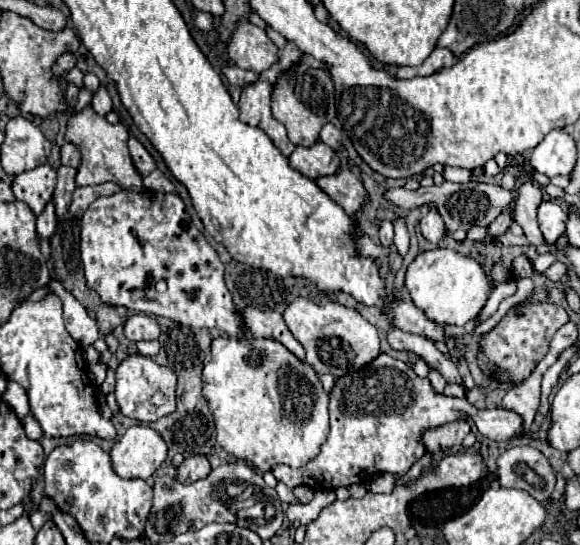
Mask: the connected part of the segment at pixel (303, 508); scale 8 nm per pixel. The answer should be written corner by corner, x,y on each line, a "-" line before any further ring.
316,491
314,499
310,503
292,503
286,511
286,517
290,519
290,523
294,527
300,527
300,525
308,525
310,521
314,521
318,517
318,511
326,505
326,503
332,503
336,499
334,491

